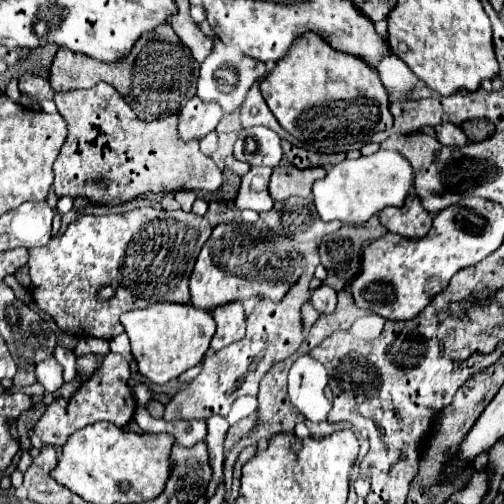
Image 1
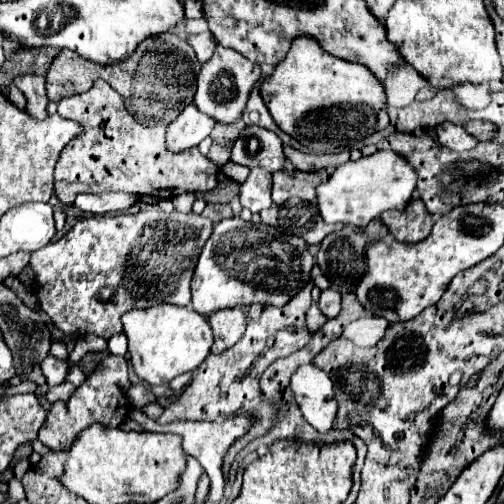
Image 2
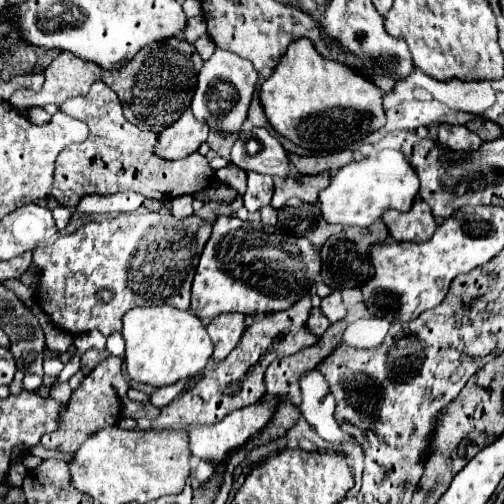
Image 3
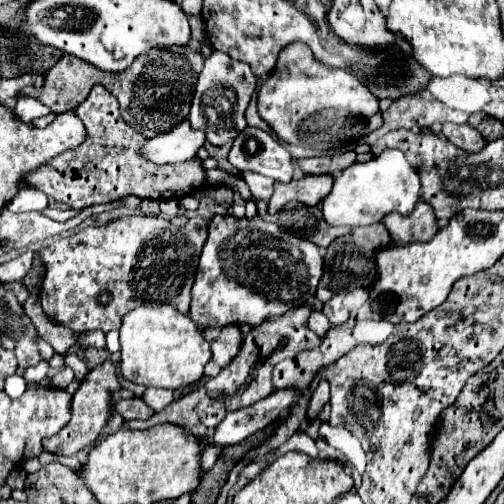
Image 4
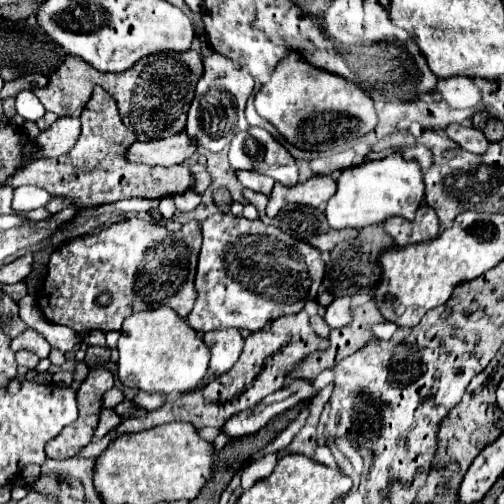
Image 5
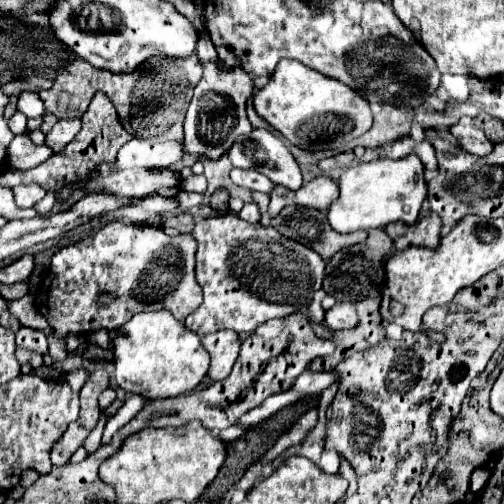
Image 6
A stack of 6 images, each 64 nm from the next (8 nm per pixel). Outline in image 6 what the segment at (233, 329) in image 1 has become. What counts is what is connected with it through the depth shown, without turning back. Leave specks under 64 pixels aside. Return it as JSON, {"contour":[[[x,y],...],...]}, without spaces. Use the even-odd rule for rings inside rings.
{"contour":[[[220,330],[220,332],[214,332],[212,336],[204,336],[202,346],[212,356],[208,376],[212,380],[224,380],[230,374],[230,370],[238,358],[240,336],[232,330]]]}

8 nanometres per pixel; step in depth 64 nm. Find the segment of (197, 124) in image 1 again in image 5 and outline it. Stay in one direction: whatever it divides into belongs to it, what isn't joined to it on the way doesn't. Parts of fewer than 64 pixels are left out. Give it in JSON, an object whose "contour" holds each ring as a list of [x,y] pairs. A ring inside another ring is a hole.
{"contour":[[[182,130],[168,138],[158,138],[150,142],[136,142],[128,150],[130,162],[142,164],[158,164],[158,166],[174,166],[186,162],[196,152],[196,140],[188,138]]]}

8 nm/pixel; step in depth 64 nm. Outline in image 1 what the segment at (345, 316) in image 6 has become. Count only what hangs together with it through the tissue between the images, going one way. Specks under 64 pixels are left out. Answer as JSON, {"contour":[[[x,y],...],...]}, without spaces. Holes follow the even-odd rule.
{"contour":[[[322,284],[314,290],[310,290],[310,304],[320,312],[320,314],[328,314],[336,308],[336,290]]]}

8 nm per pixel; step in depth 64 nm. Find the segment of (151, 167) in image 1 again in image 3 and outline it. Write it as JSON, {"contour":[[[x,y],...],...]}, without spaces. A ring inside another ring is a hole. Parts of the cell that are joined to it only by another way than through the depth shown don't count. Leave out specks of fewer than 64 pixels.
{"contour":[[[94,82],[86,96],[66,100],[60,110],[70,114],[90,128],[84,142],[72,144],[62,150],[56,160],[52,196],[62,206],[76,206],[86,194],[116,194],[138,192],[146,198],[166,200],[182,194],[196,194],[206,190],[214,180],[214,168],[206,156],[194,152],[184,160],[164,160],[156,156],[160,132],[144,130],[124,118],[118,96],[104,82]]]}

